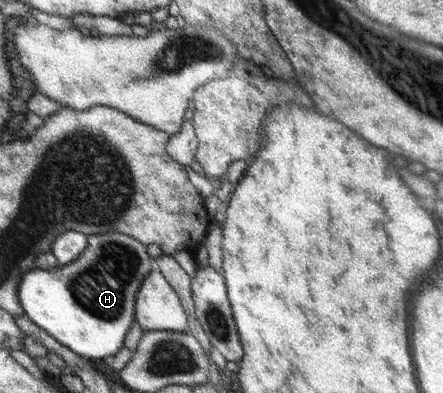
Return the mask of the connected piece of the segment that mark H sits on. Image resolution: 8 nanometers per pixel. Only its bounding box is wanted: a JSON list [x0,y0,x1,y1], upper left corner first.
[16,232,153,360]

